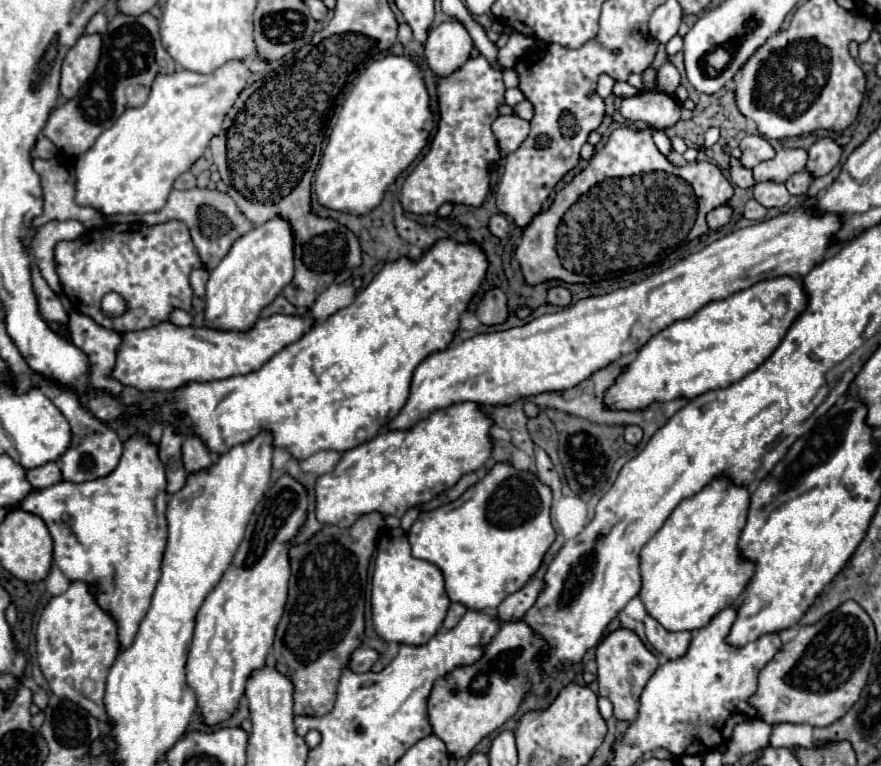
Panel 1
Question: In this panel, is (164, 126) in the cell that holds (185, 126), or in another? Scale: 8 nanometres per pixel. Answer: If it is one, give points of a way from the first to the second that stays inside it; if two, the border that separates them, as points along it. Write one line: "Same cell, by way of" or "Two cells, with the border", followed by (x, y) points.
Same cell, by way of (176, 131)

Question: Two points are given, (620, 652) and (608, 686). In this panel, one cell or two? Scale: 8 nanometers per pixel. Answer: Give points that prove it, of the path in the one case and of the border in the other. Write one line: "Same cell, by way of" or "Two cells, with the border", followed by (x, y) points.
Same cell, by way of (621, 669)

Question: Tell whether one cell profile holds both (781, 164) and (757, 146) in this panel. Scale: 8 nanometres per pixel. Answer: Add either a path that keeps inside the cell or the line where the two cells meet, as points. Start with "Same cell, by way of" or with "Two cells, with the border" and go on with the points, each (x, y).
Two cells, with the border (752, 171), (753, 168), (757, 166), (757, 164), (760, 164), (765, 160), (772, 160), (776, 156), (777, 150)

